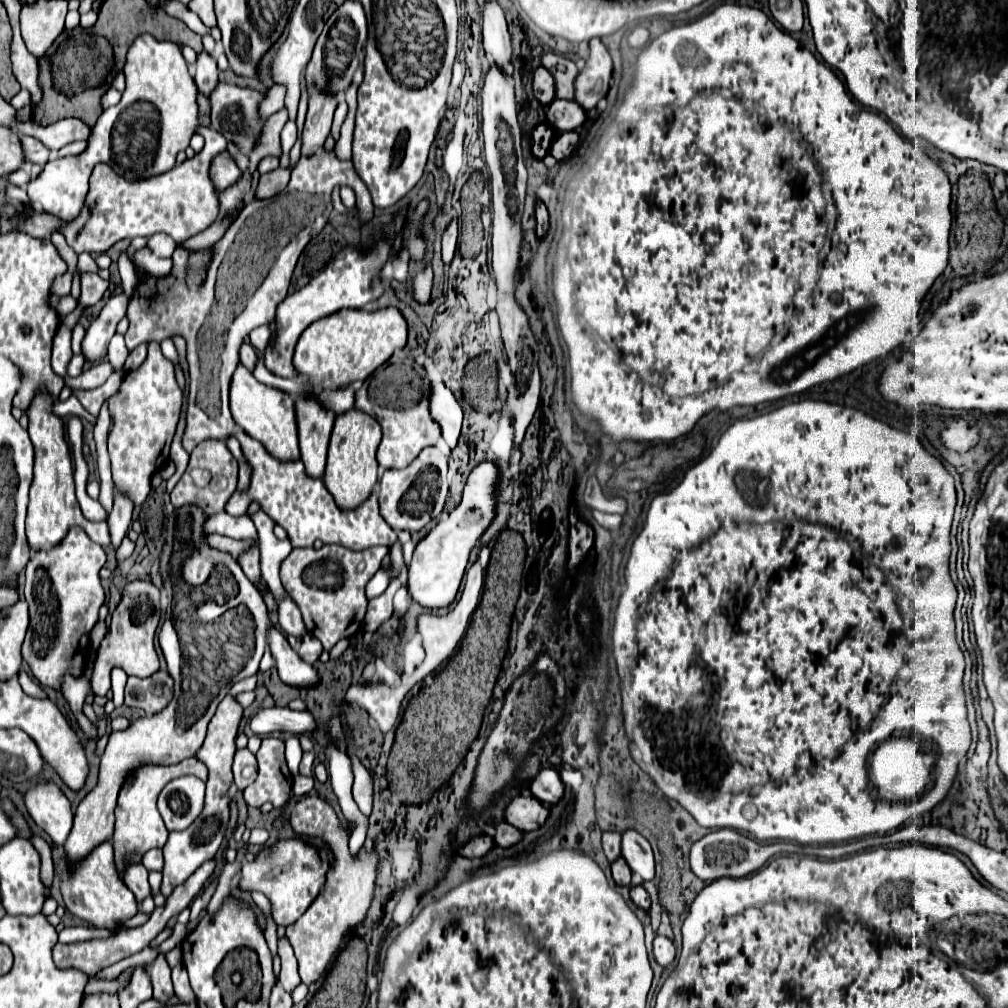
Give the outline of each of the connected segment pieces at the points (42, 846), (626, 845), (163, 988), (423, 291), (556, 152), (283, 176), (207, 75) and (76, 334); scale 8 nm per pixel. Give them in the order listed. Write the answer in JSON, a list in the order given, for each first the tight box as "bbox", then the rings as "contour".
[{"bbox":[30,835,52,887],"contour":[[[32,835],[30,843],[38,849],[40,855],[40,876],[42,877],[42,882],[47,887],[50,887],[52,885],[52,851],[50,851],[50,845],[42,837],[38,837],[38,835]]]},{"bbox":[622,831,656,881],"contour":[[[626,831],[622,835],[622,857],[626,859],[630,869],[642,877],[642,881],[654,879],[656,865],[654,865],[652,847],[646,837],[642,837],[636,831]]]},{"bbox":[150,955,174,1005],"contour":[[[158,955],[154,959],[150,979],[152,979],[152,987],[154,987],[152,999],[166,1005],[174,997],[174,989],[172,989],[172,979],[170,979],[170,967],[168,967],[164,955]]]},{"bbox":[412,267,432,301],"contour":[[[426,267],[424,271],[420,271],[412,283],[414,287],[414,297],[418,301],[428,301],[430,299],[430,289],[432,289],[432,269]]]},{"bbox":[550,131,580,161],"contour":[[[574,131],[562,133],[562,135],[558,135],[558,137],[554,139],[554,143],[552,143],[552,147],[550,147],[550,155],[552,155],[556,161],[564,161],[564,159],[568,159],[568,157],[576,151],[578,143],[580,143],[580,135],[578,135],[578,133],[574,133]]]},{"bbox":[256,167,290,199],"contour":[[[278,167],[278,169],[262,175],[258,189],[256,189],[256,197],[268,199],[268,197],[274,197],[276,193],[282,193],[288,185],[288,177],[290,177],[290,169],[284,169],[284,167]]]},{"bbox":[194,51,218,99],"contour":[[[206,51],[198,55],[198,67],[196,67],[196,77],[194,79],[196,79],[196,85],[198,85],[200,93],[210,99],[212,89],[216,89],[218,67],[216,67],[216,61]]]},{"bbox":[72,323,86,355],"contour":[[[76,323],[74,329],[72,329],[72,351],[74,351],[76,355],[82,353],[82,339],[84,339],[84,335],[86,335],[84,327],[82,327],[80,323]]]}]

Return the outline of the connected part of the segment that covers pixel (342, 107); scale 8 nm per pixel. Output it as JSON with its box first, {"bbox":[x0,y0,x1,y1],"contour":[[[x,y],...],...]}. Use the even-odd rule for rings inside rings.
{"bbox":[331,101,348,141],"contour":[[[341,101],[335,110],[333,123],[331,127],[331,134],[334,137],[335,141],[337,141],[340,137],[340,128],[345,120],[347,112],[348,112],[348,106],[346,102]]]}

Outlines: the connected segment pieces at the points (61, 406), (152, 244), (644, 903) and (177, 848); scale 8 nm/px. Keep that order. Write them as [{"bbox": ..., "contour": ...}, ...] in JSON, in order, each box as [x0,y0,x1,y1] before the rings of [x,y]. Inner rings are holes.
[{"bbox":[52,395,96,423],"contour":[[[72,395],[70,399],[66,399],[66,401],[58,401],[54,407],[52,407],[52,411],[56,413],[56,415],[60,415],[62,419],[70,419],[72,415],[76,415],[76,417],[86,417],[90,423],[96,423],[94,421],[94,417],[90,417],[88,413],[86,413],[86,409],[80,405],[80,401]]]},{"bbox":[148,235,176,258],"contour":[[[152,235],[148,239],[148,247],[154,251],[155,255],[164,258],[170,258],[176,248],[176,241],[168,235]]]},{"bbox":[630,887,650,913],"contour":[[[632,887],[630,897],[632,897],[632,901],[636,903],[636,907],[640,907],[640,909],[646,911],[646,913],[650,911],[650,895],[646,893],[644,887]]]},{"bbox":[162,695,244,895],"contour":[[[226,695],[210,725],[208,725],[208,733],[204,739],[204,745],[200,747],[200,751],[196,753],[196,757],[208,765],[208,781],[206,781],[206,805],[204,805],[204,813],[200,815],[200,819],[196,819],[196,823],[192,827],[188,827],[186,831],[172,831],[168,837],[168,843],[164,845],[164,881],[162,881],[162,895],[170,895],[172,889],[176,885],[182,885],[204,861],[210,861],[216,851],[220,849],[220,845],[224,843],[224,833],[226,833],[226,825],[228,825],[228,789],[232,785],[232,757],[236,753],[236,745],[234,739],[238,735],[238,725],[242,721],[242,713],[244,707],[236,701],[234,695]]]}]

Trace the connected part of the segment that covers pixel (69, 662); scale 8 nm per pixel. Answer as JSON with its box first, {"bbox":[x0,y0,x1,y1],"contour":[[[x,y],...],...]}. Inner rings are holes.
{"bbox":[22,527,106,687],"contour":[[[72,527],[60,545],[54,545],[48,551],[40,551],[30,557],[26,565],[26,587],[24,597],[30,605],[30,627],[22,645],[22,657],[30,665],[34,677],[44,687],[60,687],[60,677],[64,673],[80,675],[86,659],[86,647],[90,643],[90,627],[98,621],[98,609],[104,603],[104,589],[100,585],[98,571],[106,563],[106,553],[100,545],[96,545],[80,527]]]}

